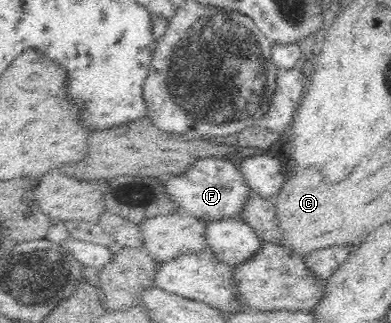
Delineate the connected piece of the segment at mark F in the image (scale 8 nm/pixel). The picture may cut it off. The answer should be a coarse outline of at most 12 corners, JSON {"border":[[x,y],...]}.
{"border":[[197,159],[163,184],[206,221],[237,219],[252,194],[236,164]]}

